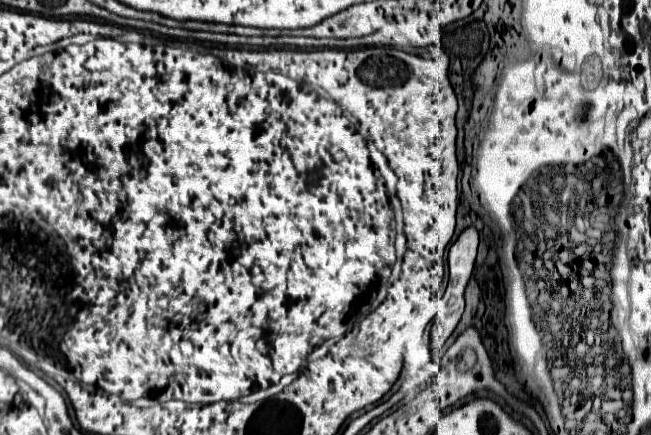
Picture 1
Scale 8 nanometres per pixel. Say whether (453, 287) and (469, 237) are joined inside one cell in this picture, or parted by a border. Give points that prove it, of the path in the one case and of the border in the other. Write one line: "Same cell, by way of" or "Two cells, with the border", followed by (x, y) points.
Same cell, by way of (464, 262)

